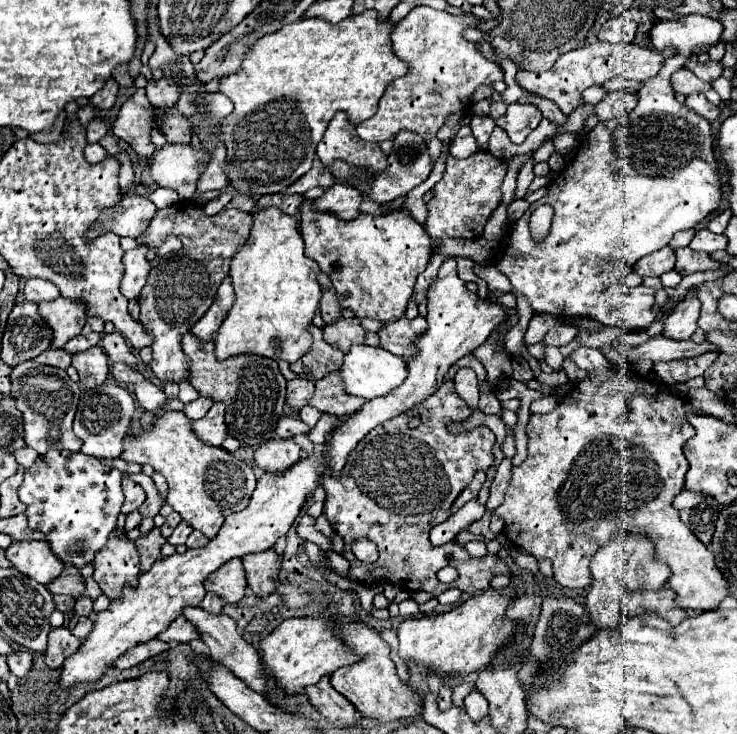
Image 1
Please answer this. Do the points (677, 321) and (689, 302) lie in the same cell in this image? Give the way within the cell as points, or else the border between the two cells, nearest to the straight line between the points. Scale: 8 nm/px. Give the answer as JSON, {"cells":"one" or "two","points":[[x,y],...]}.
{"cells":"one","points":[[687,317]]}

